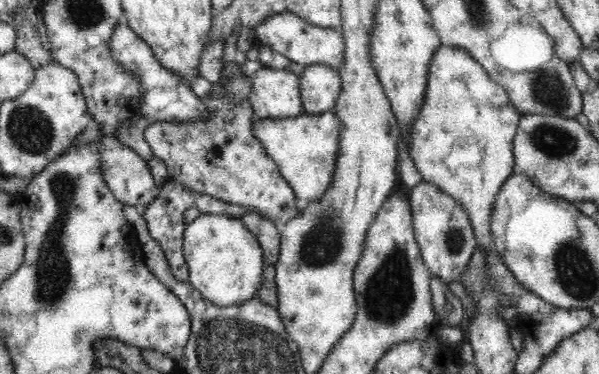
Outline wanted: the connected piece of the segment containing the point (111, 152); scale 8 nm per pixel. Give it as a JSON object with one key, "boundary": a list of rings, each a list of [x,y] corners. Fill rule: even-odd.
{"boundary":[[[116,137],[100,138],[100,168],[110,191],[123,204],[130,204],[143,210],[155,197],[158,197],[159,186],[148,167],[147,161],[138,156],[129,146]]]}

